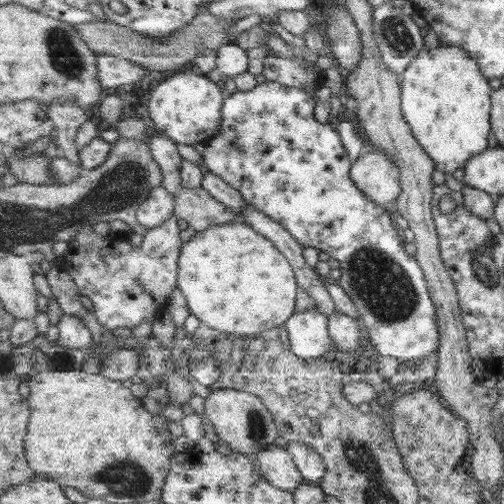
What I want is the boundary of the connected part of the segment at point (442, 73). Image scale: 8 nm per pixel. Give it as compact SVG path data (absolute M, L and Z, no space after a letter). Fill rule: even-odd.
M439 45L435 48L423 47L419 56L407 68L401 78L402 112L405 121L412 128L412 134L432 157L436 170L452 173L465 168L473 156L489 147L489 132L492 131L492 93L489 80L484 76L477 60L461 47Z

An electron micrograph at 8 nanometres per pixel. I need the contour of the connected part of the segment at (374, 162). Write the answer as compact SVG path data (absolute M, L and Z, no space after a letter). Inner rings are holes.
M376 149L355 160L351 176L357 187L382 208L401 194L401 167L384 150Z

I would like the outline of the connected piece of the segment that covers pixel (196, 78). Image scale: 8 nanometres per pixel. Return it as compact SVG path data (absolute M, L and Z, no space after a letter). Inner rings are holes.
M177 72L150 91L145 102L155 128L181 145L205 144L216 137L223 123L223 92L205 75Z

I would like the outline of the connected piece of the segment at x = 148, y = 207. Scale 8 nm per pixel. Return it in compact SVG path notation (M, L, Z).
M163 185L153 187L147 200L140 203L138 220L142 226L151 230L161 227L176 212L176 200Z

